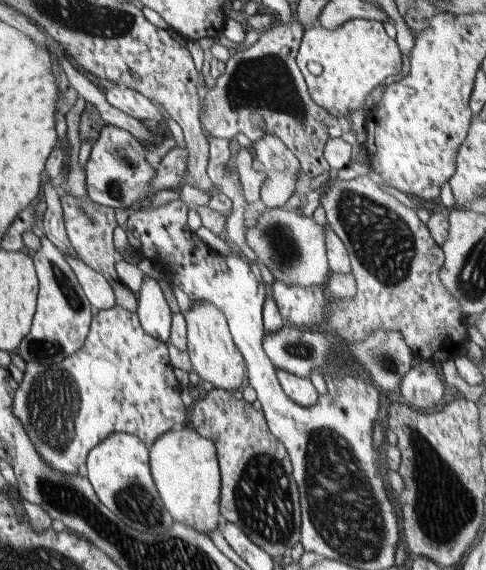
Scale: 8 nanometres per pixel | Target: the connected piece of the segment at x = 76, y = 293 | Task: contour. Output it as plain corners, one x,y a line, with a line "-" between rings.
47,237
40,238
40,246
31,254
38,276
37,306
31,331
17,352
25,362
59,363
83,346
92,323
92,304
64,254

